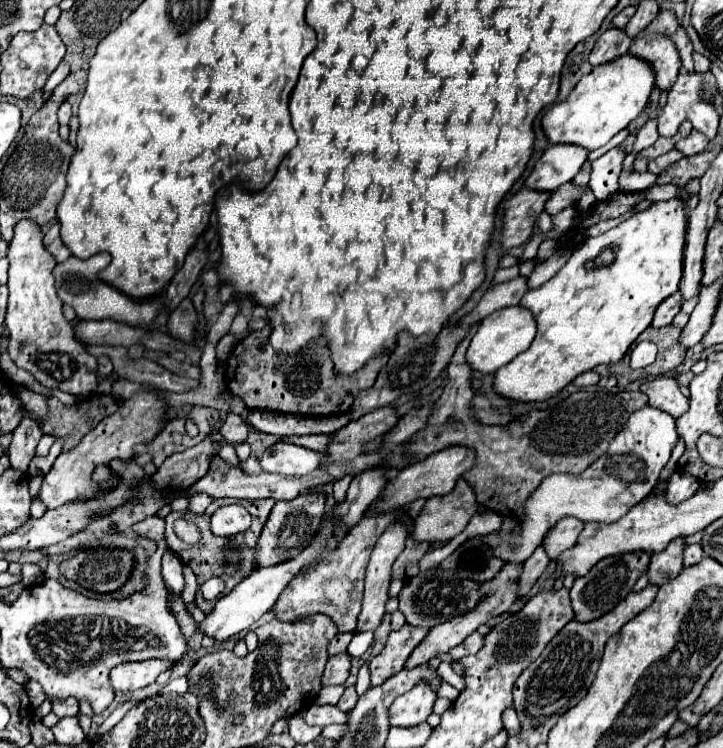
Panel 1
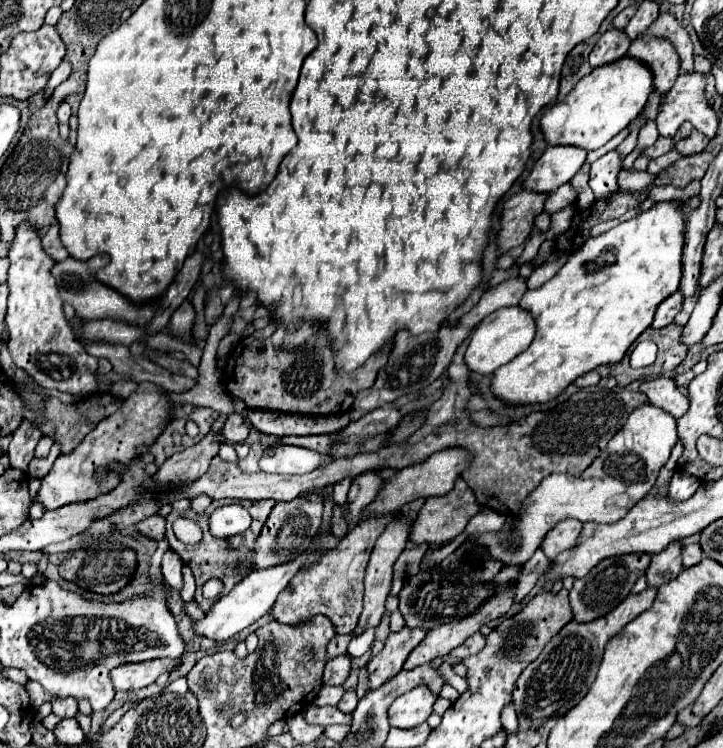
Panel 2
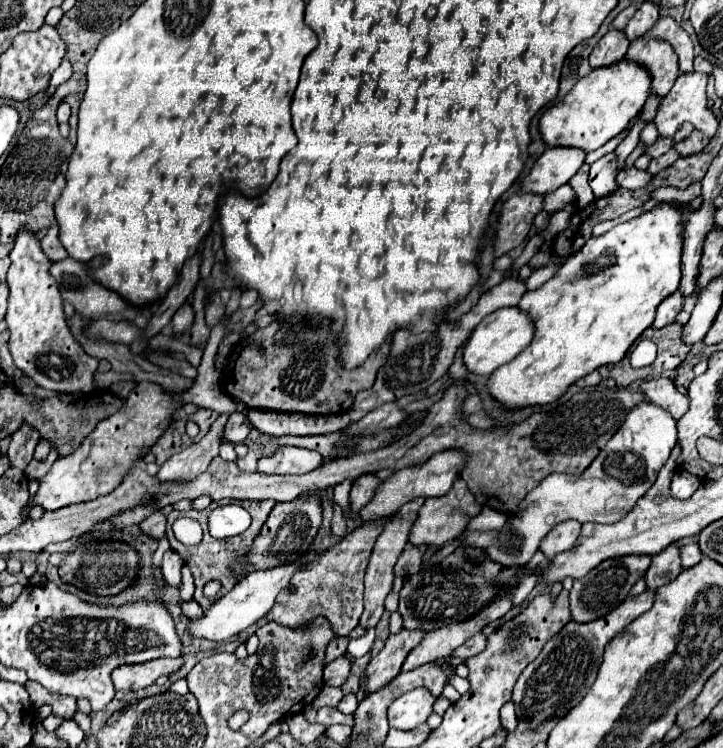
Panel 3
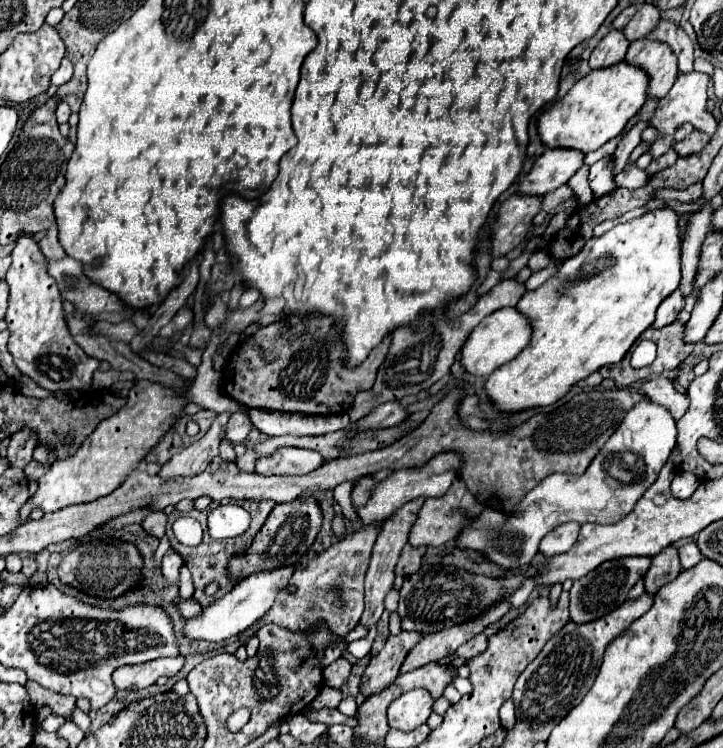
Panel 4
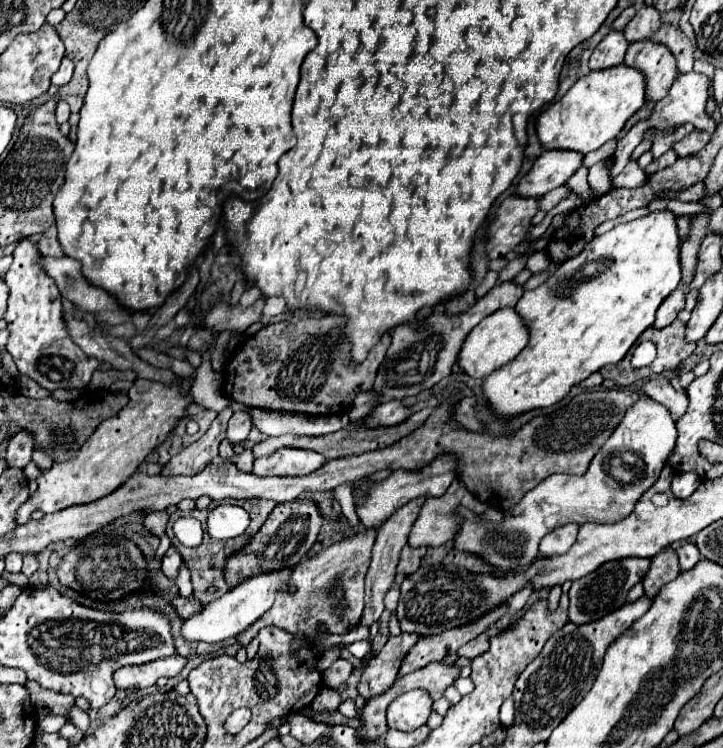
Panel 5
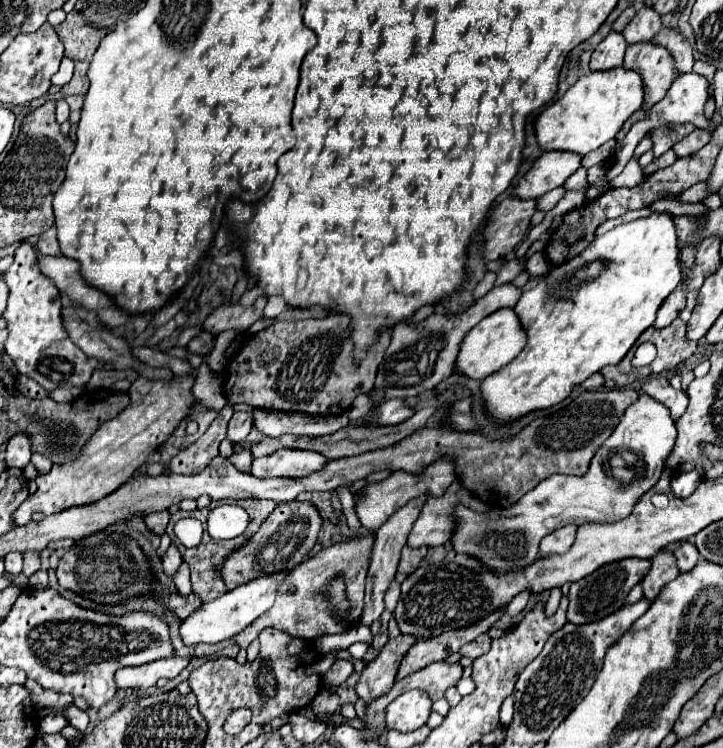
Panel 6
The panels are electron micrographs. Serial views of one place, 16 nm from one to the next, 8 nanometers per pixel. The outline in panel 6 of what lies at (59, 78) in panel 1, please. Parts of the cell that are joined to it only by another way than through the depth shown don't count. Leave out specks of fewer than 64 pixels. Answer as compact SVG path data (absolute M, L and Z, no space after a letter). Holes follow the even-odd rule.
M63 57L58 72L51 79L52 85L62 87L71 80L75 67L71 61L68 57Z

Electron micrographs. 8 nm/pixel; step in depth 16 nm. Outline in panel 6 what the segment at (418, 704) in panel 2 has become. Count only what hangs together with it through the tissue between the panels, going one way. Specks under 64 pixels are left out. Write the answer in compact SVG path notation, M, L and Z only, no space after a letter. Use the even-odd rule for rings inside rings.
M410 690L398 696L386 708L388 730L412 732L426 724L432 712L432 700L424 690Z

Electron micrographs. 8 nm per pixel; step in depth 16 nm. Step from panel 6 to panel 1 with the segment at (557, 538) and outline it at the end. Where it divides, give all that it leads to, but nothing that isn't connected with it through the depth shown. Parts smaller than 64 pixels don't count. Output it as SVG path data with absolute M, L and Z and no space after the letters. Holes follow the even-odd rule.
M566 516L564 520L560 520L542 542L546 554L554 560L556 556L560 556L560 552L572 548L576 544L582 528L584 528L584 522L576 520L574 516Z

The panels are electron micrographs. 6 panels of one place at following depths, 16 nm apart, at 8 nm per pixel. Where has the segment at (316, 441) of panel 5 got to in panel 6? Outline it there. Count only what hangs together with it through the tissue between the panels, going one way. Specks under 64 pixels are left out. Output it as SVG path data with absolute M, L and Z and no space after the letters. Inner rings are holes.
M424 408L424 410L418 410L412 418L408 418L406 422L398 424L398 426L380 426L380 428L364 428L364 426L348 426L340 432L334 432L334 434L328 434L328 436L322 436L322 438L300 438L300 436L280 436L280 438L264 438L262 442L254 444L252 446L252 454L254 458L258 456L268 456L272 452L276 452L278 448L306 448L306 450L316 450L320 452L322 456L328 456L328 460L332 458L342 458L342 456L352 456L352 454L364 454L364 452L370 452L370 450L376 450L376 448L386 448L398 440L402 440L404 436L408 436L410 432L422 428L428 418L434 414L436 408Z

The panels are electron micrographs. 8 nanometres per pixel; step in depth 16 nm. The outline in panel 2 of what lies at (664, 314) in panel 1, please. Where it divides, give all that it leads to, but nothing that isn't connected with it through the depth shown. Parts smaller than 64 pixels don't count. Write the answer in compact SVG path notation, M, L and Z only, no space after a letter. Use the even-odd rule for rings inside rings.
M674 292L672 296L668 296L668 300L664 300L664 302L658 306L652 326L654 326L654 328L664 328L664 326L672 324L674 316L678 314L678 310L682 310L682 296L680 296L680 292Z

